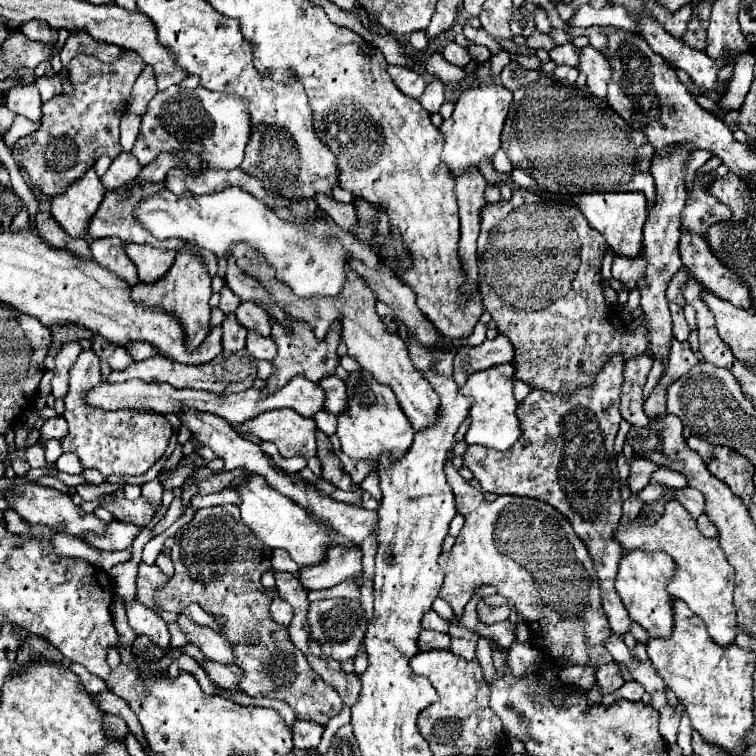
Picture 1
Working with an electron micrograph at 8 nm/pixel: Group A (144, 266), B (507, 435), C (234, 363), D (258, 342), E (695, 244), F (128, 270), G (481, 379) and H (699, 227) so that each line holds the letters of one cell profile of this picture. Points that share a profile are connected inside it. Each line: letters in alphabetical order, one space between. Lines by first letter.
A
B G
C
D
E
F
H

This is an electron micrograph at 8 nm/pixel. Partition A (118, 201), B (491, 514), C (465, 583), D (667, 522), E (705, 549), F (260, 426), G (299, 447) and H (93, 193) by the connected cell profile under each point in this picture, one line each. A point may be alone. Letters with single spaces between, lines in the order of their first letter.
A
B C
D E
F G
H

